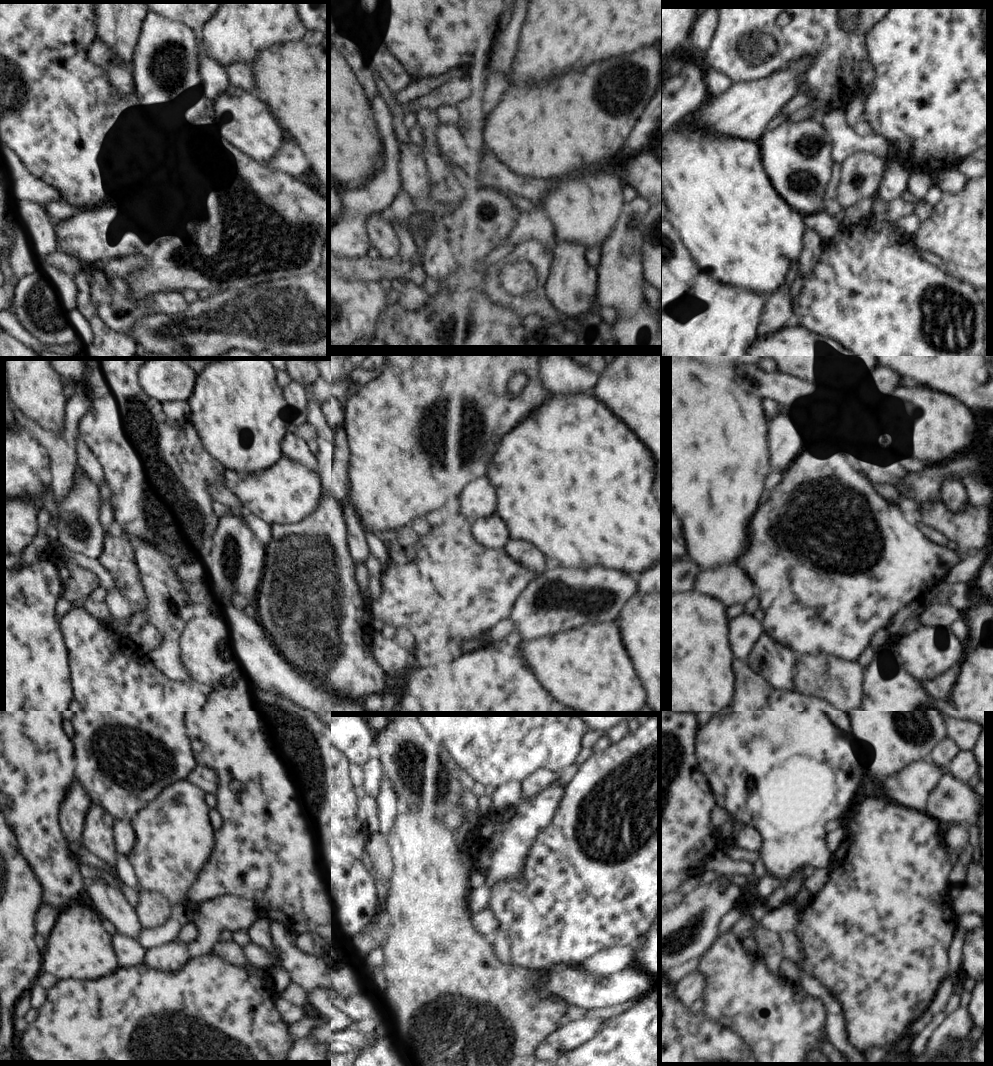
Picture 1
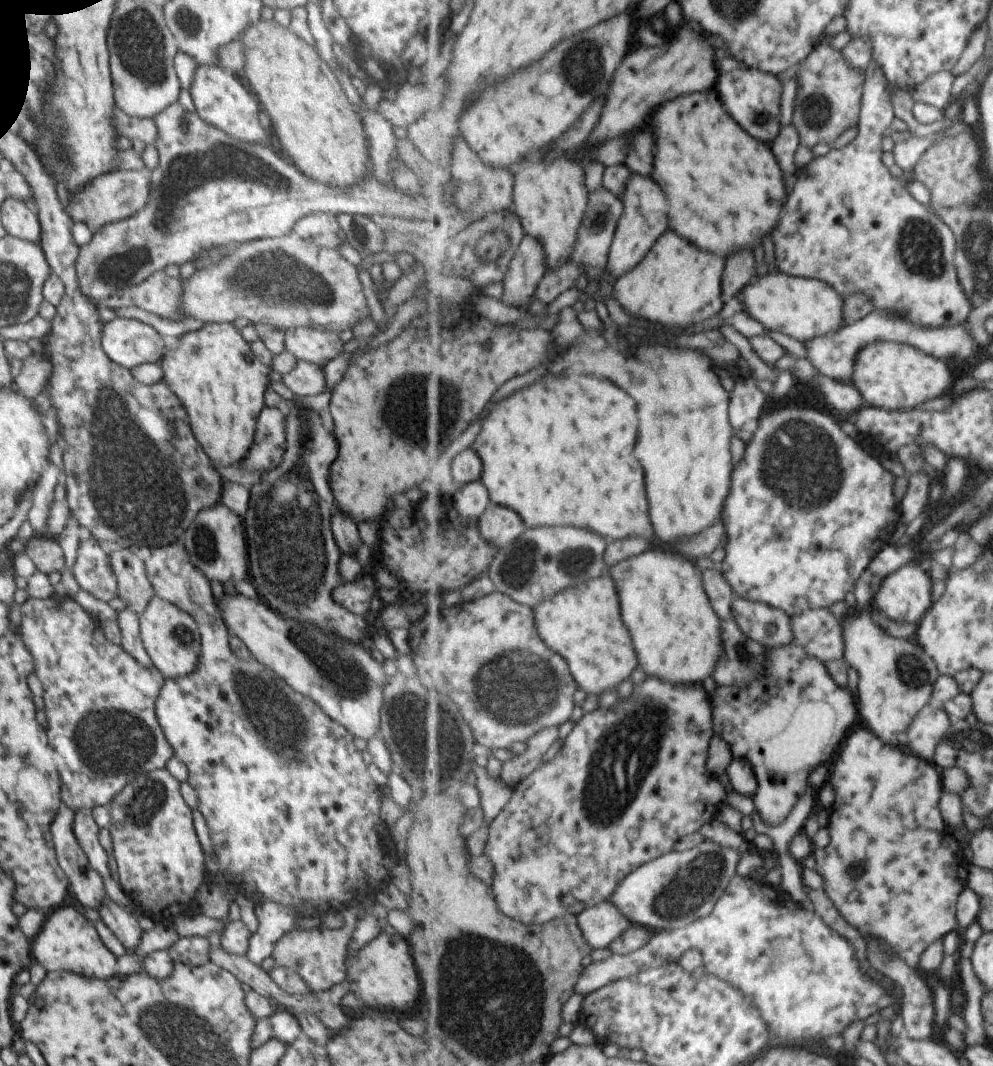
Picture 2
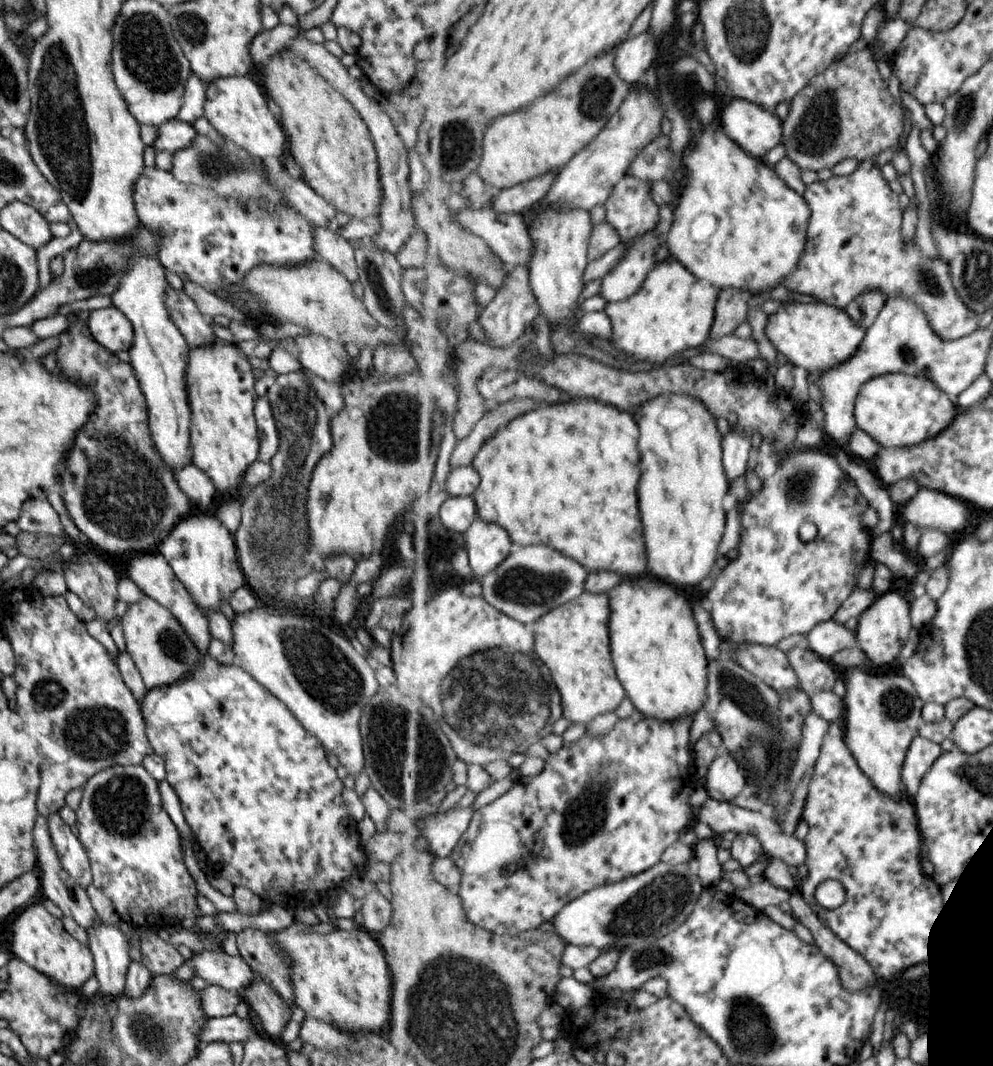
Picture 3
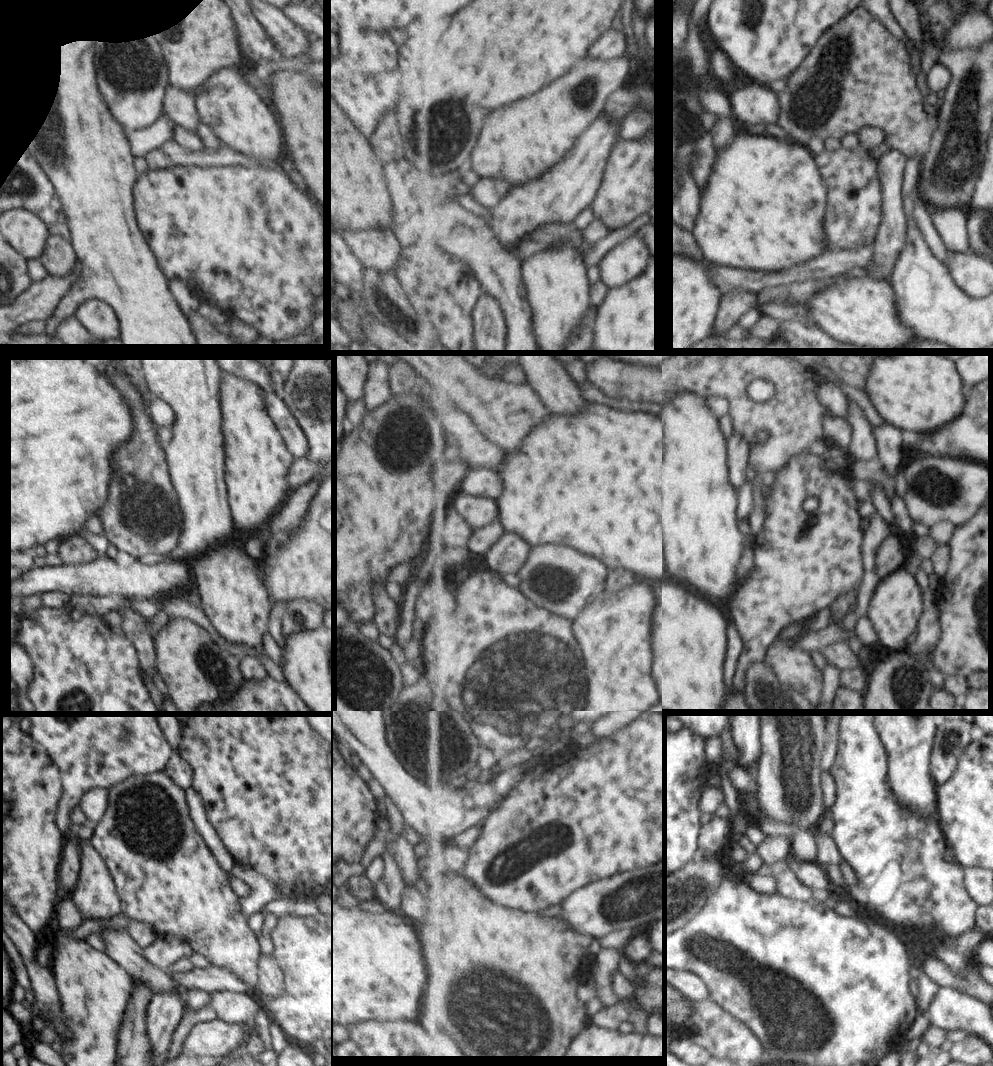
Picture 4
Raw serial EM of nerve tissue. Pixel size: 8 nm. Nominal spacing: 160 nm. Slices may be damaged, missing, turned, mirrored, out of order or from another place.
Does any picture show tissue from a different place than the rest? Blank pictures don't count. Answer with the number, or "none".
none

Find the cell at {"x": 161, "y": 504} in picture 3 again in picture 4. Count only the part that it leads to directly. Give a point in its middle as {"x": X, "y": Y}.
{"x": 142, "y": 516}

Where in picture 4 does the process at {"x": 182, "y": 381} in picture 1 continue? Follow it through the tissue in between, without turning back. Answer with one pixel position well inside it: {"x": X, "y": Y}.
{"x": 96, "y": 316}

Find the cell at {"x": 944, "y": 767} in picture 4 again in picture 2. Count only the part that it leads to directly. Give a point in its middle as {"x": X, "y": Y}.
{"x": 931, "y": 725}

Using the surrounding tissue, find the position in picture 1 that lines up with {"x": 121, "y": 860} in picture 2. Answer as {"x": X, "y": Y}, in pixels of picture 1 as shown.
{"x": 138, "y": 870}

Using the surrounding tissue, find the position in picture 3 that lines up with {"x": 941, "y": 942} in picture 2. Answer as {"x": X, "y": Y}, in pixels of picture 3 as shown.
{"x": 912, "y": 969}

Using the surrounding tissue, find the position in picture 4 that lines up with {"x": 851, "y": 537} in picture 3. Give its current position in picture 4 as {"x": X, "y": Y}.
{"x": 858, "y": 511}

